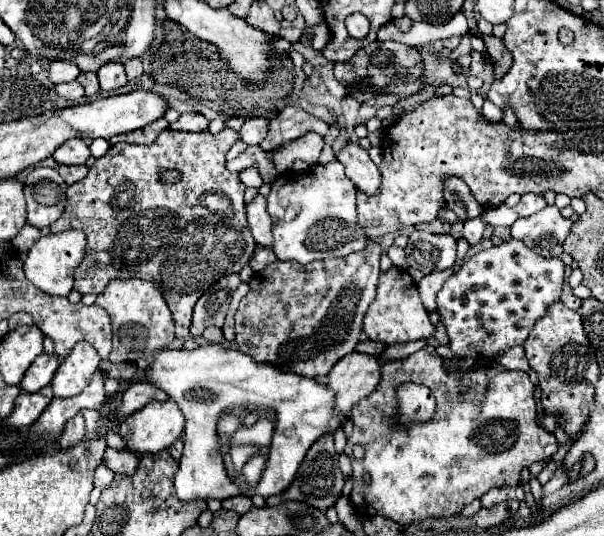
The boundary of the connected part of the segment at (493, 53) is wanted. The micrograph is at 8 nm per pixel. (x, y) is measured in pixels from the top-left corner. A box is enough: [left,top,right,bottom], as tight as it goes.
[471,30,513,78]

